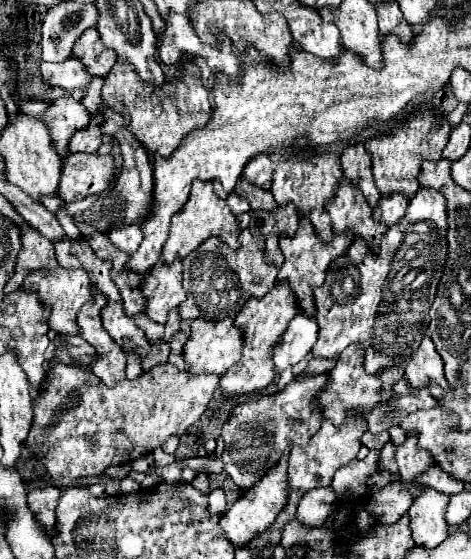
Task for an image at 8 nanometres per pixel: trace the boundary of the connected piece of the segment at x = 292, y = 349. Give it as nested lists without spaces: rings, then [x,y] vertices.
[[[297,314],[291,324],[289,330],[281,336],[277,348],[273,350],[273,362],[275,362],[275,370],[283,372],[291,366],[295,366],[299,360],[305,358],[307,352],[311,352],[313,344],[317,342],[317,322],[313,316],[303,316]]]

